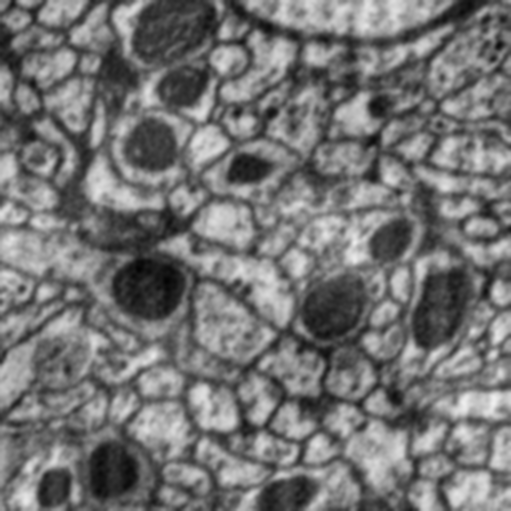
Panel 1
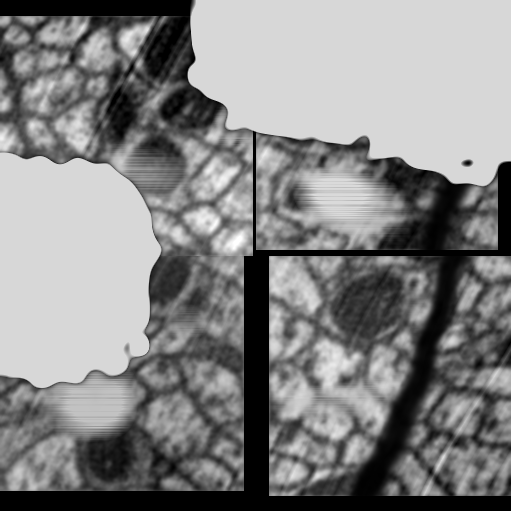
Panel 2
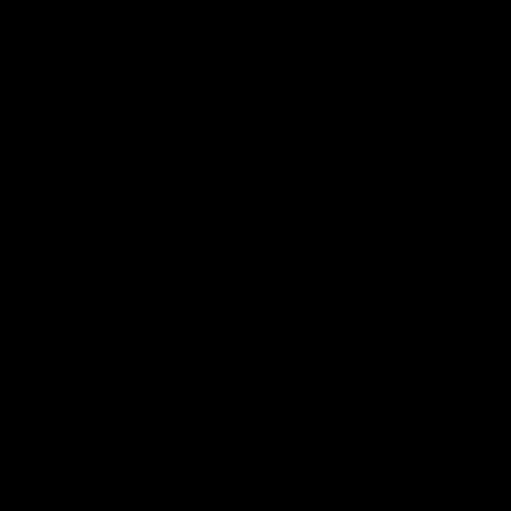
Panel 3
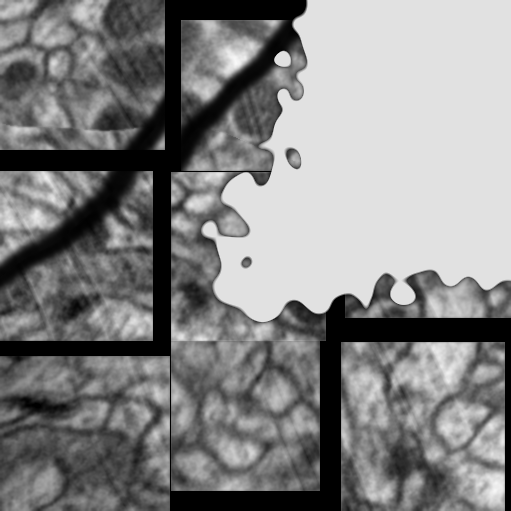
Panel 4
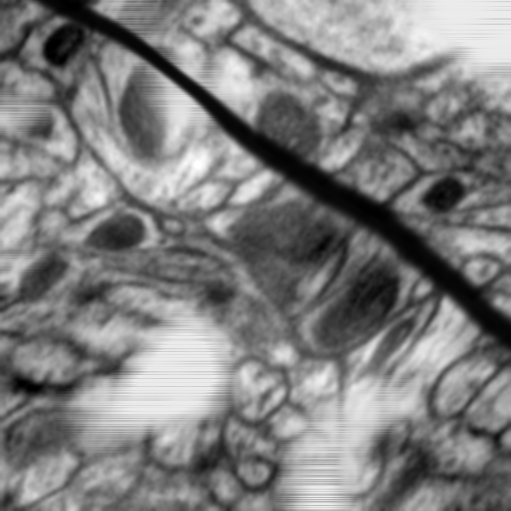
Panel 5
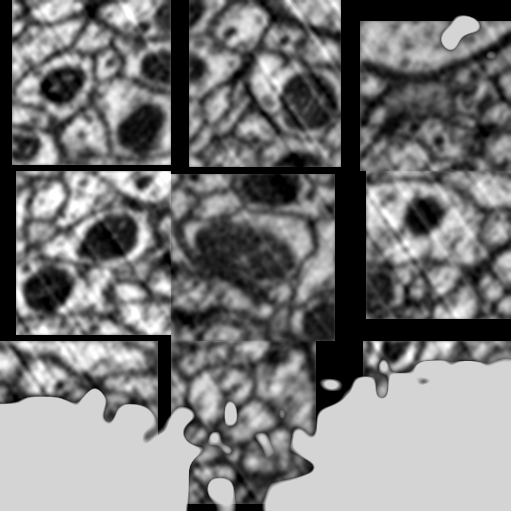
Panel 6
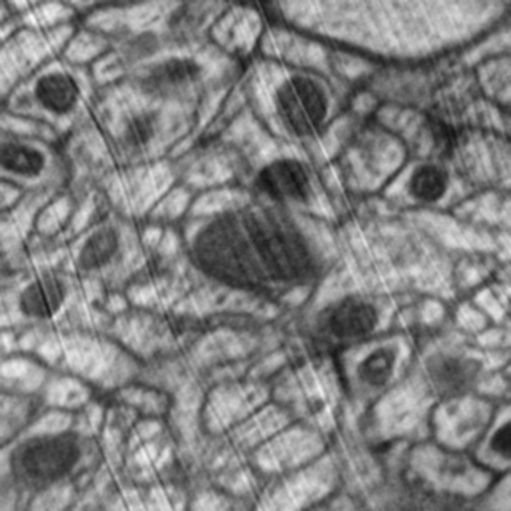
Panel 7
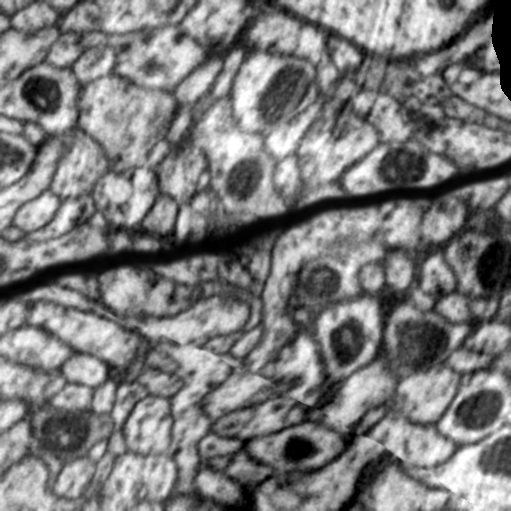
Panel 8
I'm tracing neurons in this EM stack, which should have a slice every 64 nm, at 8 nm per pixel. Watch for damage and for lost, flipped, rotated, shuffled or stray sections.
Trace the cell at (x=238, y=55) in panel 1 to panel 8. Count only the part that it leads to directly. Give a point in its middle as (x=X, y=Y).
(x=271, y=94)

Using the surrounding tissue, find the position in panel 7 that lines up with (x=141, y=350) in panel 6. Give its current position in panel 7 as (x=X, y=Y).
(x=147, y=365)

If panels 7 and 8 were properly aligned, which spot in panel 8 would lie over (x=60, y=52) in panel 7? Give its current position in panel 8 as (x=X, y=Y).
(x=45, y=54)

